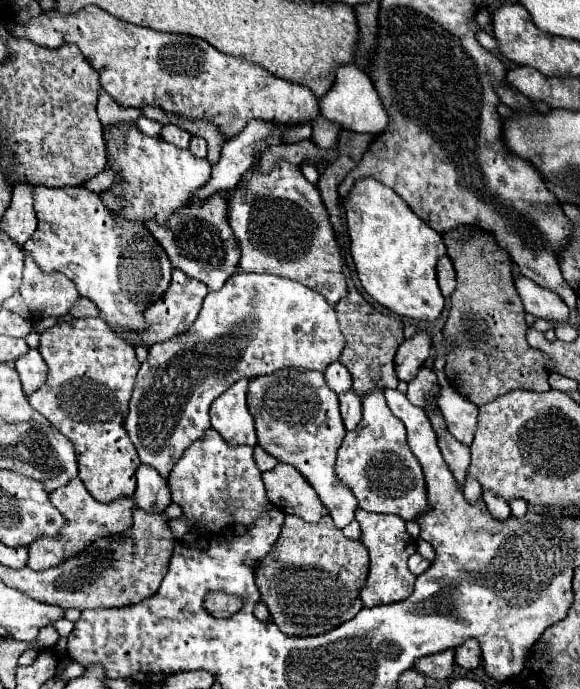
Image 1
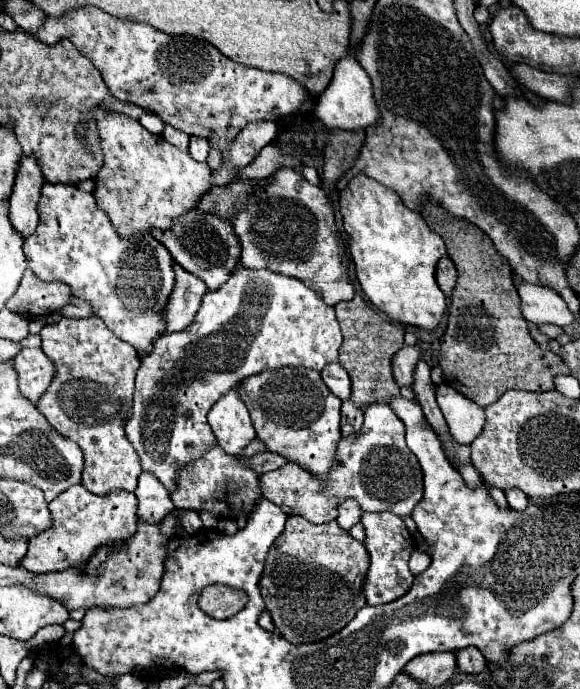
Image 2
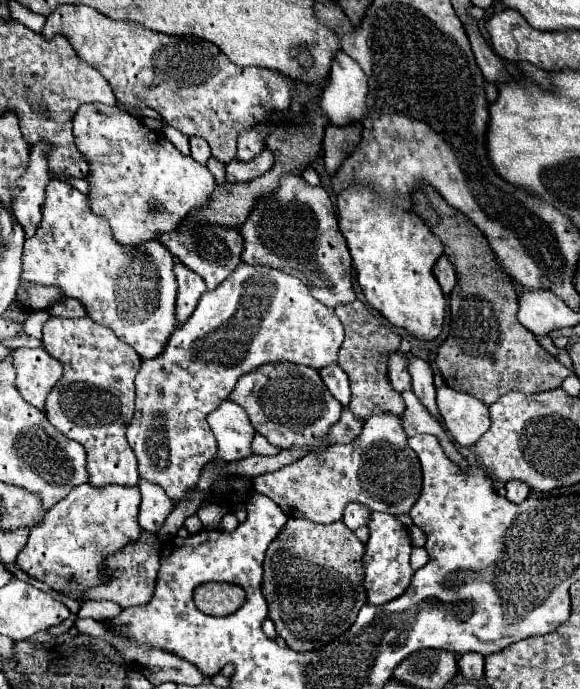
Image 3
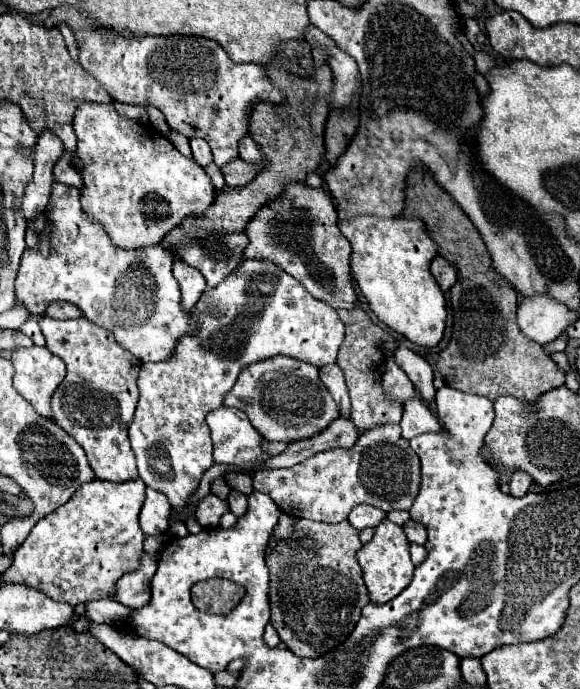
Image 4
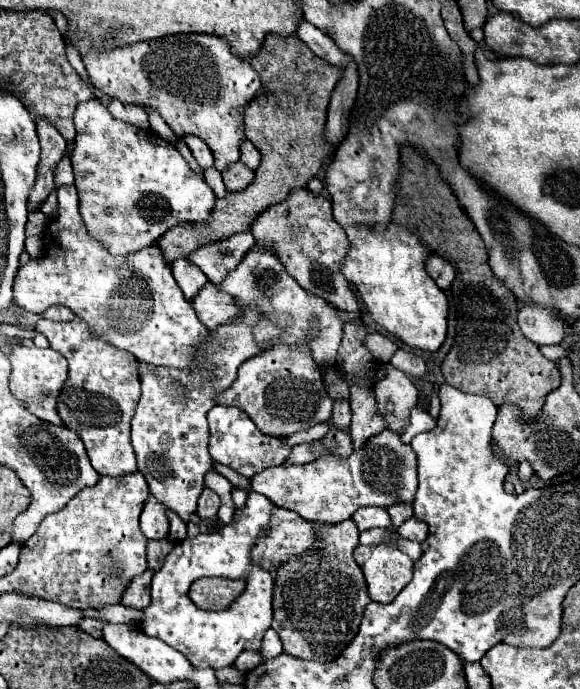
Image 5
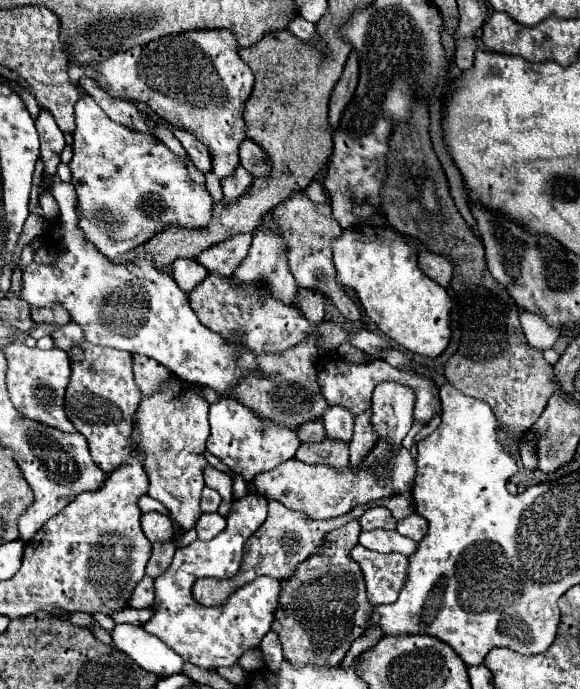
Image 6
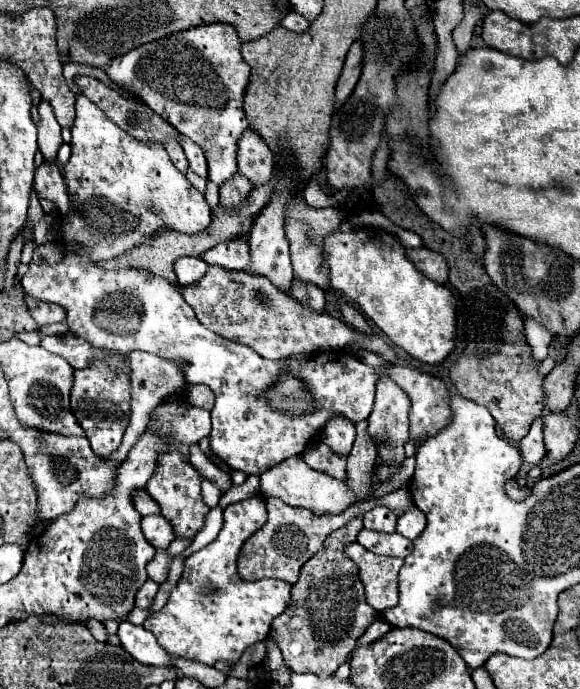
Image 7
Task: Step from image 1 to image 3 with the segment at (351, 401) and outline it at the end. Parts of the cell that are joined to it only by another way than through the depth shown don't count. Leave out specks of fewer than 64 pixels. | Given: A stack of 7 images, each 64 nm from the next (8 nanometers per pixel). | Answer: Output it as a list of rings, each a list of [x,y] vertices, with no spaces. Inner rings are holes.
[[[346,406],[342,410],[342,416],[336,424],[336,428],[332,428],[332,444],[336,442],[344,442],[348,444],[348,440],[354,440],[358,434],[360,434],[360,428],[362,428],[362,422],[354,416],[354,412]]]

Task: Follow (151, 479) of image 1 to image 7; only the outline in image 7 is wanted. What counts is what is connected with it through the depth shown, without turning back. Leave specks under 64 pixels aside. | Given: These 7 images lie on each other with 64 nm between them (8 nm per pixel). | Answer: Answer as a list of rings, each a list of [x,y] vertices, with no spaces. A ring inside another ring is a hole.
[[[160,514],[144,516],[142,518],[142,532],[154,548],[168,548],[168,544],[174,540],[172,524],[168,524],[168,520]]]

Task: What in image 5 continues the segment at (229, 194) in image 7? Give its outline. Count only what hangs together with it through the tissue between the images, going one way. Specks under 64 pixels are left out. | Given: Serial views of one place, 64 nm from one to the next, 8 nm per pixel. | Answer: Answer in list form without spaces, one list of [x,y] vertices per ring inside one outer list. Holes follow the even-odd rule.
[[[234,162],[232,166],[228,166],[228,170],[222,172],[222,178],[224,178],[224,184],[226,184],[228,192],[238,192],[254,180],[254,172],[246,164]]]

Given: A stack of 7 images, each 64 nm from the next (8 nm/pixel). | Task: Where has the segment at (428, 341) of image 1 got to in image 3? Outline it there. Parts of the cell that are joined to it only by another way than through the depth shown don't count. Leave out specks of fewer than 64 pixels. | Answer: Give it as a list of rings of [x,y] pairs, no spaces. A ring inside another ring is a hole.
[[[394,352],[388,360],[388,378],[392,380],[392,386],[396,388],[396,392],[404,392],[412,388],[408,362],[410,362],[410,354],[404,354],[404,352]]]

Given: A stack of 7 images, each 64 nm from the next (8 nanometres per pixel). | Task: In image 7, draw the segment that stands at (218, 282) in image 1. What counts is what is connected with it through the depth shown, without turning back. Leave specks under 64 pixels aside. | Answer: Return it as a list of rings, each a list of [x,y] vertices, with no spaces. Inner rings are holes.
[[[242,238],[222,242],[214,248],[210,248],[208,252],[204,252],[202,260],[210,266],[218,264],[224,270],[242,270],[248,266],[248,260],[250,260],[248,242]]]

